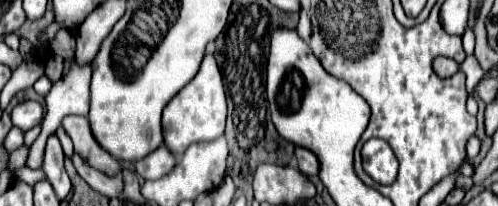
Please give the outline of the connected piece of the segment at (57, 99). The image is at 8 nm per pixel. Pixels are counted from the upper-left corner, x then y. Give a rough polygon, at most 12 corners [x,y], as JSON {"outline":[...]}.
{"outline":[[72,59],[46,95],[42,131],[28,151],[42,167],[46,139],[68,115],[88,115],[90,65]]}

